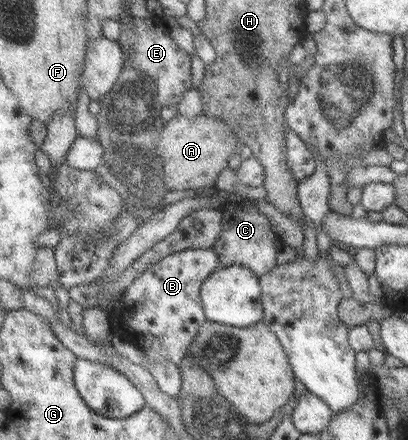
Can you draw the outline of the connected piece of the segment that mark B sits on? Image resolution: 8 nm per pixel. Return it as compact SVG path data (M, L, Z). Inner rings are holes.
M209 247L208 249L189 249L183 252L173 253L163 258L159 262L151 265L120 298L121 320L123 324L131 330L134 345L143 353L147 361L155 359L165 359L165 361L175 362L178 365L182 362L189 351L189 347L199 334L199 329L207 316L204 302L201 298L203 283L220 268L219 254Z

